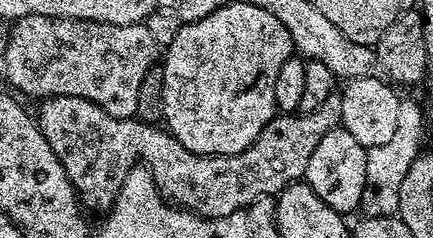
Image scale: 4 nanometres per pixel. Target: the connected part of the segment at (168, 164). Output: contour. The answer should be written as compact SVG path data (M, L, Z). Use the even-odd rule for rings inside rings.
M336 91L316 107L316 111L301 115L276 115L260 131L260 135L244 151L236 155L220 155L219 157L200 157L188 151L184 143L177 141L165 128L148 121L139 121L134 117L113 117L108 115L96 103L88 99L75 97L47 97L36 109L36 120L42 128L44 139L56 151L68 179L74 185L74 192L87 206L109 211L114 205L116 195L124 183L124 179L135 168L134 161L139 157L141 164L149 169L159 190L173 204L193 211L199 217L213 219L227 217L239 212L243 207L251 205L257 197L274 197L296 181L303 180L308 171L308 163L312 160L312 151L320 144L320 139L328 135L328 131L339 128L344 115L344 103L341 92Z

